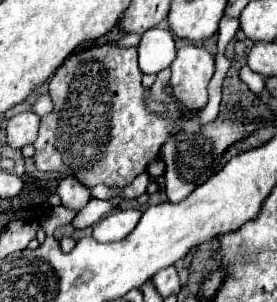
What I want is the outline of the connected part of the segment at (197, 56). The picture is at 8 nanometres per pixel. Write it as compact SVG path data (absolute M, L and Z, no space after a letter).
M181 47L171 63L173 97L189 109L207 105L207 85L215 73L215 61L203 47Z

